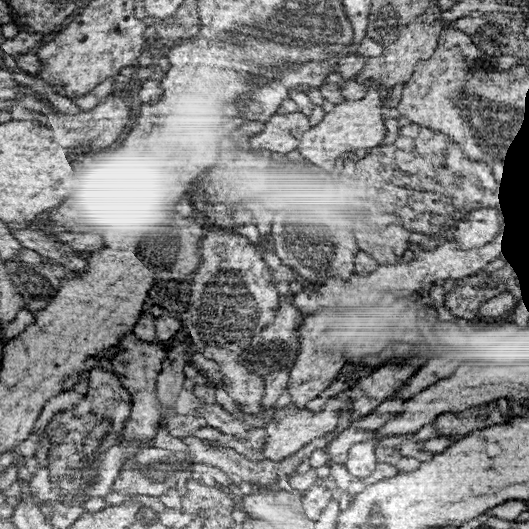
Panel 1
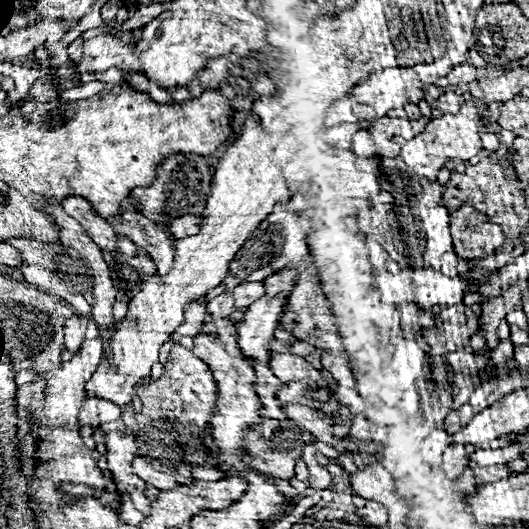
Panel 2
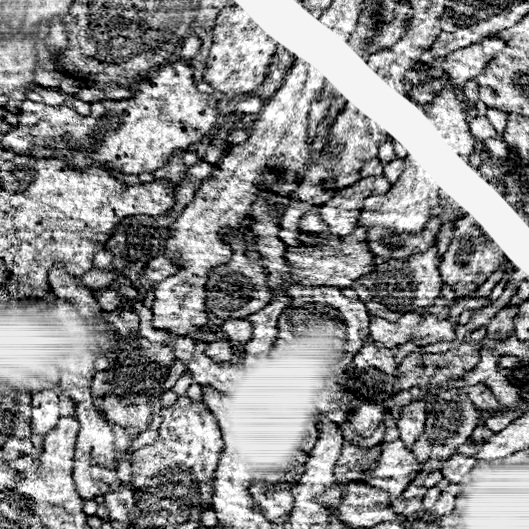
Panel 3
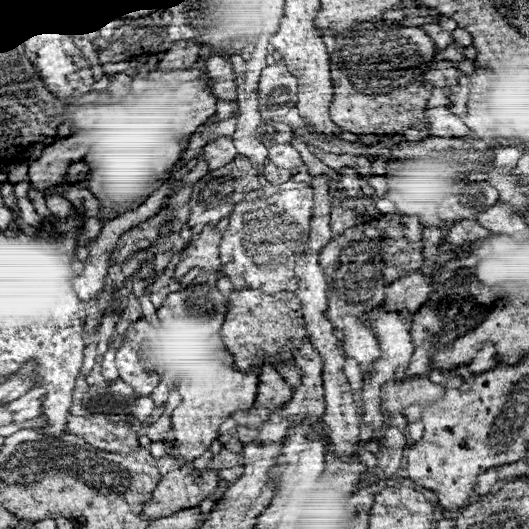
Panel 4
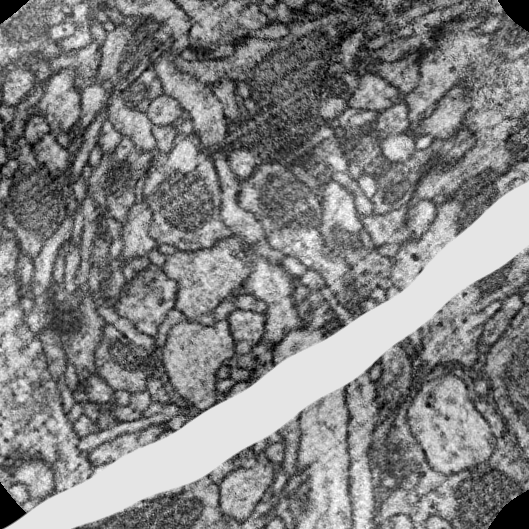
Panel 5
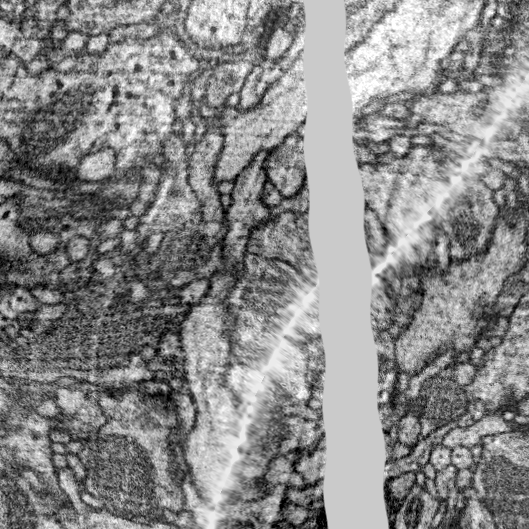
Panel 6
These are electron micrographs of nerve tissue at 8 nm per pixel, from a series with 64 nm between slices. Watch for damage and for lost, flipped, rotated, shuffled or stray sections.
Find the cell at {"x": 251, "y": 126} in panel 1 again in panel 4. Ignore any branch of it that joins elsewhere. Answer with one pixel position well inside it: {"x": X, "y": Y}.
{"x": 289, "y": 372}

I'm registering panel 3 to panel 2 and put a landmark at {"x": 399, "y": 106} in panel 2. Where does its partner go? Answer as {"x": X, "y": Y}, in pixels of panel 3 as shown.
{"x": 368, "y": 154}

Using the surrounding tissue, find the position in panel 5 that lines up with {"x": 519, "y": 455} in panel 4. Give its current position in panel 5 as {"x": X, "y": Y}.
{"x": 512, "y": 291}

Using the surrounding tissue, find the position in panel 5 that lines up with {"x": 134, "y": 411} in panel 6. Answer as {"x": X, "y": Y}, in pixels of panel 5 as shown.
{"x": 221, "y": 25}

